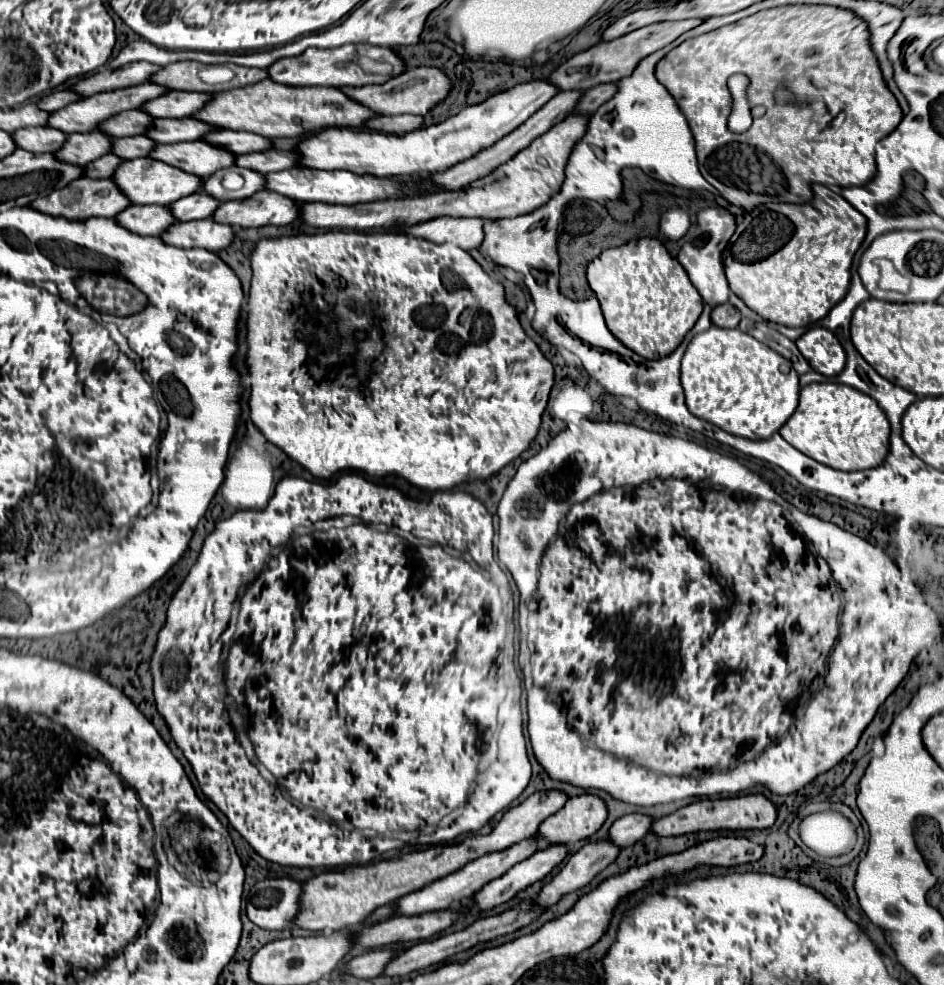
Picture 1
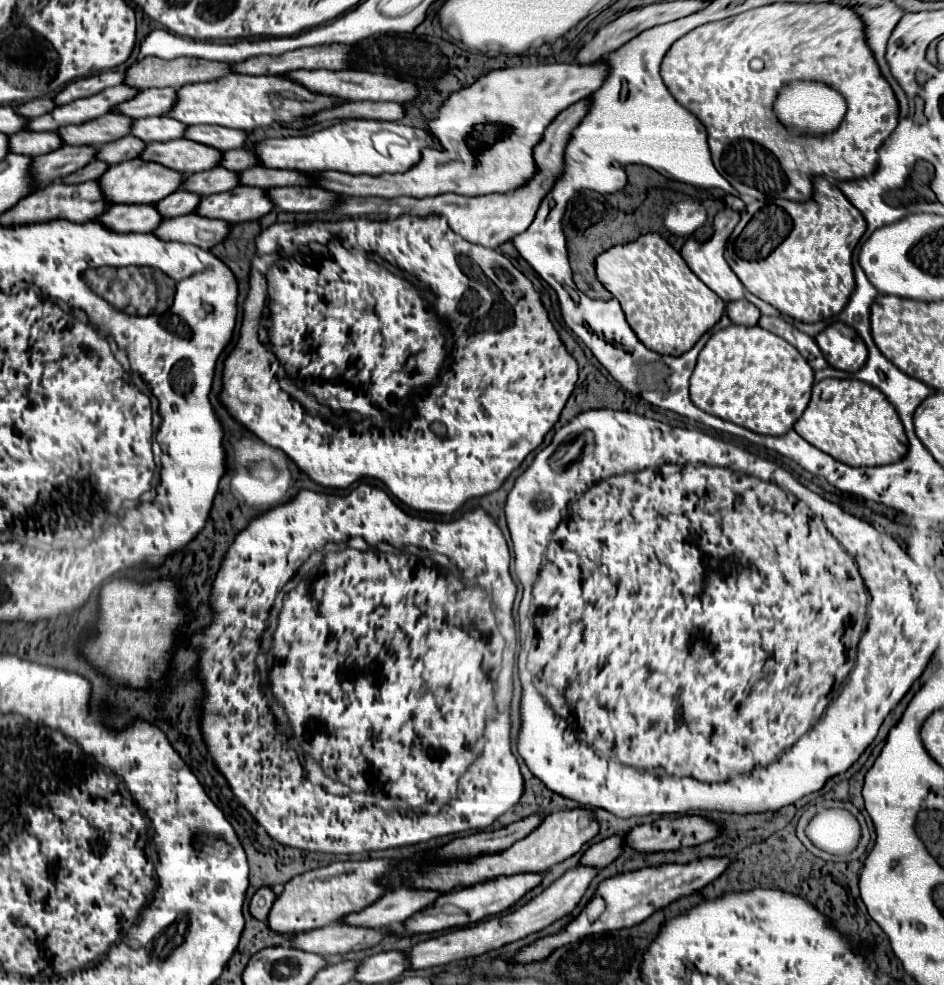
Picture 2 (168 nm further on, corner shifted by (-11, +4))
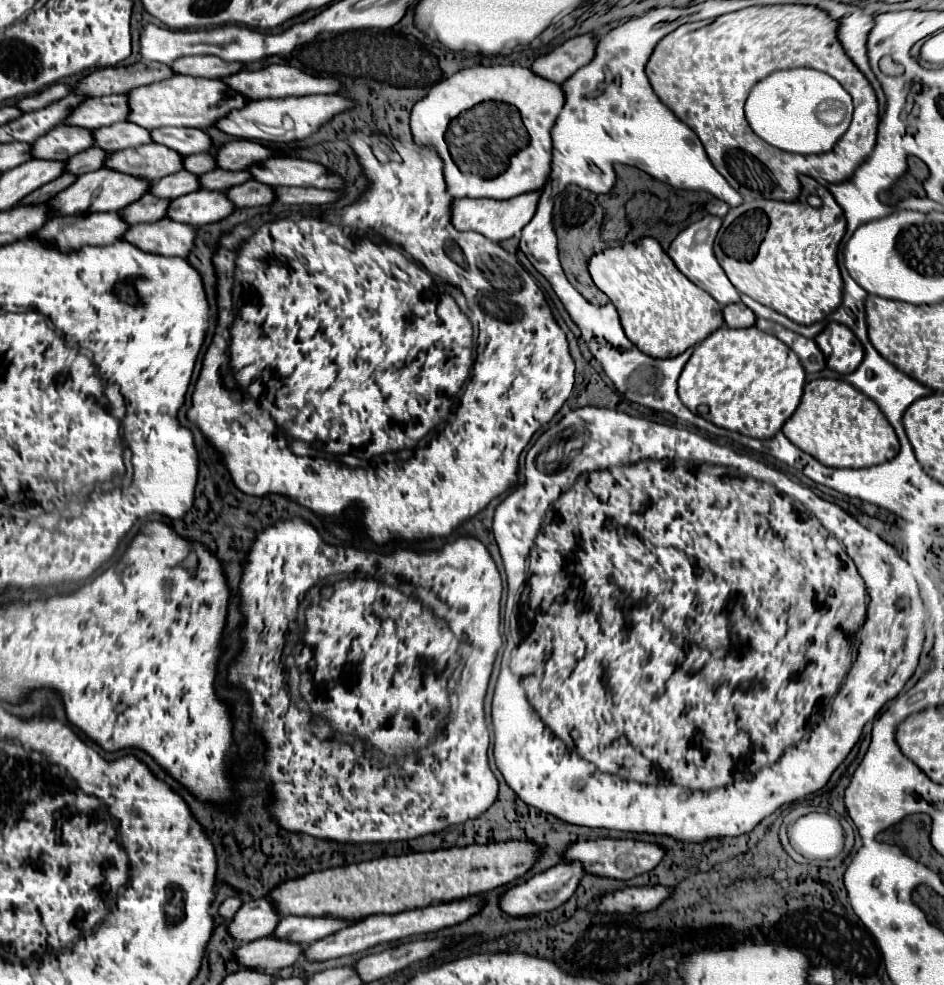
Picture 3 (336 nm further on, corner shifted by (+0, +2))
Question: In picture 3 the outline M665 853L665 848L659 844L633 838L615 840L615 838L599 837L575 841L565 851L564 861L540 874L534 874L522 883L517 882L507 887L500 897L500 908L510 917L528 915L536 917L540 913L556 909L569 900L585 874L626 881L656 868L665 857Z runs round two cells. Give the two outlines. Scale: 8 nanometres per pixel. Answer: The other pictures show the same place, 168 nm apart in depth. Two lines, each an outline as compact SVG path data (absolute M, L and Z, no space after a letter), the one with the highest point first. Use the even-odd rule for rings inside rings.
M599 837L597 839L575 841L571 846L568 846L563 860L569 862L578 860L583 863L586 874L626 881L656 868L665 857L665 853L663 846L653 844L653 842L643 842L643 840L633 838L615 840L615 838Z
M578 860L562 861L540 874L534 874L533 877L522 883L517 882L507 887L500 897L500 908L510 917L527 917L528 915L536 917L540 913L552 911L572 897L585 874L583 863Z

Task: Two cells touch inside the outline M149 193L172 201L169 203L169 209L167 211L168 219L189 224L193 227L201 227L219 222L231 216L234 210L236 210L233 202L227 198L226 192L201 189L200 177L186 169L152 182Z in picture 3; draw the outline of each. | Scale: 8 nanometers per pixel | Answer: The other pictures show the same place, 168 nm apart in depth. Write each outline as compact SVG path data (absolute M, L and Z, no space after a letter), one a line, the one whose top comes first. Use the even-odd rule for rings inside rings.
M183 169L180 172L175 172L175 174L169 174L161 180L152 182L149 193L172 201L181 196L200 191L200 189L200 177L189 172L189 170Z
M217 190L195 191L169 203L167 217L193 227L213 224L231 216L236 210L226 192Z

